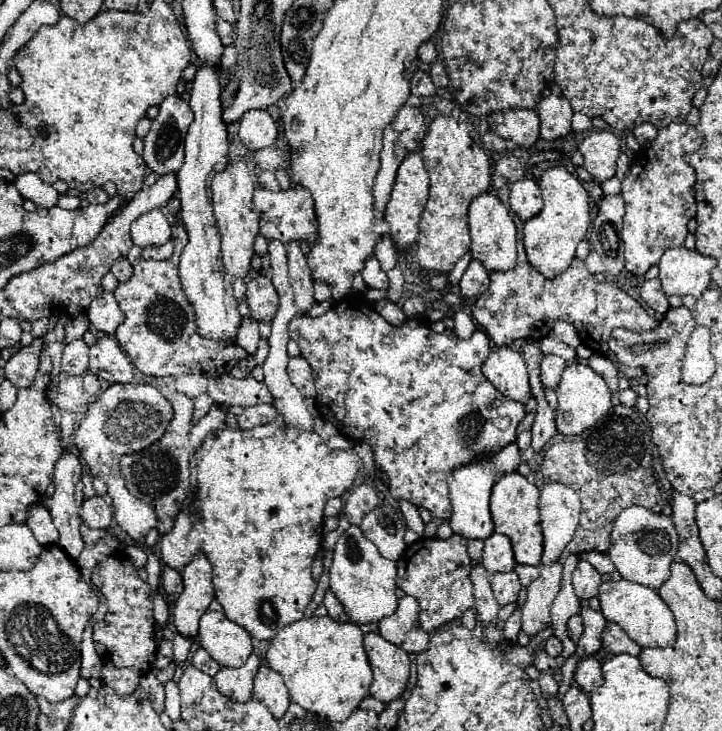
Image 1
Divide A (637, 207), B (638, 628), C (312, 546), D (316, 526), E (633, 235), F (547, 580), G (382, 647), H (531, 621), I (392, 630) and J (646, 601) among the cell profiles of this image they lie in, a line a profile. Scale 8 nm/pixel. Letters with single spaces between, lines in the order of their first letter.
A E
B J
C D
F H
G
I

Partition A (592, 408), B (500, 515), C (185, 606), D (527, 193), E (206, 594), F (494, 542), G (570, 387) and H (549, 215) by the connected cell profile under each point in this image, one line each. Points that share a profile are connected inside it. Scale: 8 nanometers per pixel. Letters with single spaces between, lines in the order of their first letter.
A G
B
C E
D
F
H

